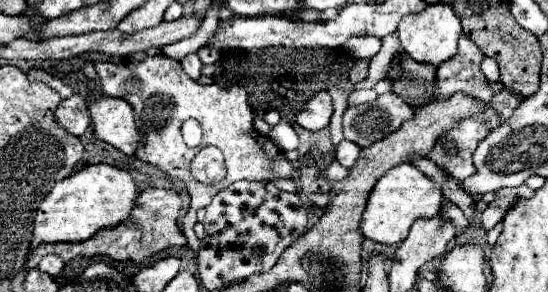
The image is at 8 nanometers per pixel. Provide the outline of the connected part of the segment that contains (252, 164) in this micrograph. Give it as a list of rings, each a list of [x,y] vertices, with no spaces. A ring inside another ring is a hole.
[[[155,55],[155,57],[147,57],[145,61],[125,63],[125,65],[109,63],[109,61],[95,63],[95,71],[99,75],[103,93],[125,99],[135,111],[137,127],[141,131],[141,139],[135,155],[141,161],[147,161],[159,167],[169,177],[177,177],[187,185],[191,205],[187,215],[183,217],[181,231],[187,237],[187,245],[191,249],[199,251],[199,239],[195,237],[195,231],[193,231],[193,225],[197,221],[195,215],[201,207],[207,207],[211,203],[217,191],[225,189],[227,185],[239,179],[269,183],[277,179],[295,177],[297,171],[291,165],[291,161],[285,157],[285,153],[269,137],[263,137],[255,131],[251,105],[247,101],[245,89],[239,83],[223,79],[221,83],[213,83],[213,85],[199,85],[191,77],[187,77],[187,73],[183,71],[177,59],[169,59],[165,55]],[[189,117],[195,117],[203,127],[203,139],[199,147],[187,147],[181,137],[181,123]],[[207,145],[215,145],[217,149],[221,149],[227,165],[225,179],[215,185],[205,185],[197,181],[189,171],[193,157]]]

